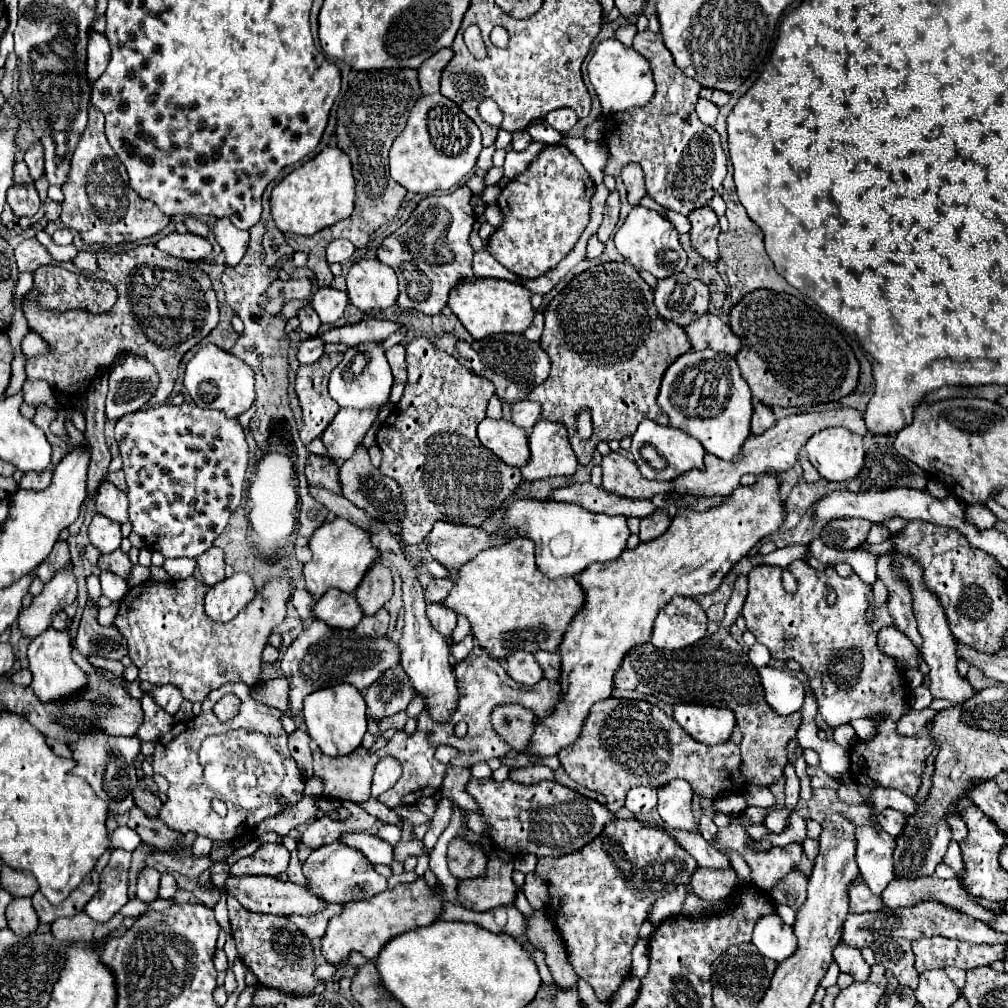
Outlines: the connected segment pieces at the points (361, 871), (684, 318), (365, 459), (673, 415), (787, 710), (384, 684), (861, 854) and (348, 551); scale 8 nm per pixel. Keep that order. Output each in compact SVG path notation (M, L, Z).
M338 841L324 845L320 849L314 849L310 857L304 861L302 871L306 877L308 891L326 903L346 903L356 899L368 899L388 889L388 881L372 869L372 863L360 851Z
M678 273L658 281L654 291L654 305L662 319L680 327L688 327L696 317L708 313L710 293L702 281Z
M356 449L356 453L342 463L340 467L340 487L342 487L342 495L352 501L358 509L364 509L372 519L378 519L380 523L400 523L404 517L404 505L400 501L400 489L398 483L392 481L390 477L382 475L380 469L376 469L370 463L368 451L366 449Z
M704 349L678 357L664 373L658 405L668 415L672 427L690 433L708 453L726 461L734 459L750 435L752 395L740 375L736 359L726 353Z
M770 665L758 667L760 681L764 687L764 699L776 713L790 715L802 707L804 699L804 687L802 683L788 671L774 669Z
M400 665L388 669L384 675L380 675L366 691L364 699L368 705L368 715L378 723L384 717L392 717L394 713L400 713L408 707L412 701L412 689L410 681Z
M856 827L856 863L862 879L872 893L882 895L886 885L894 879L892 853L896 839L874 827Z
M342 517L324 521L312 533L308 547L312 551L312 559L304 565L304 577L306 577L306 587L314 597L324 595L326 589L332 587L344 593L354 593L360 581L364 579L366 571L370 569L370 565L376 563L376 559L380 557L380 551L372 545L372 537L368 529L360 529L358 525Z

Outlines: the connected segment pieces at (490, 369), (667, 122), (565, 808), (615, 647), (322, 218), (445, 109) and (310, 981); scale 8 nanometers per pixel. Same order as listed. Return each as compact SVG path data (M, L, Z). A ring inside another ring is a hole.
M504 333L504 335L490 335L480 341L474 341L474 343L458 341L456 351L470 363L470 369L478 377L492 381L496 387L496 395L510 405L526 399L528 393L536 385L542 385L550 373L550 359L542 351L540 343L532 343L532 341L524 339L522 335Z
M648 29L636 33L632 47L650 63L656 93L652 101L640 109L626 109L624 113L608 115L604 125L608 163L602 173L618 177L624 165L638 163L644 171L648 197L670 211L688 215L694 209L706 207L724 183L726 155L720 145L720 135L696 117L694 105L702 85L676 69L660 33L652 33Z
M470 779L466 791L478 803L482 817L490 825L486 835L492 839L494 849L506 851L512 857L524 853L532 853L536 857L562 857L574 853L590 843L594 837L598 837L604 823L616 819L614 813L606 809L606 805L582 797L580 793L556 781L522 785L510 779L502 783L494 779Z
M762 475L758 483L748 487L738 487L734 493L724 501L724 505L698 513L692 509L678 509L678 515L674 517L668 531L648 543L640 543L636 549L624 551L618 559L590 565L584 569L578 577L578 583L584 589L584 605L580 613L572 619L572 625L566 629L564 641L560 643L560 657L562 657L562 701L558 703L556 711L536 723L536 731L532 735L532 741L528 745L528 751L532 755L544 757L544 755L556 755L560 749L574 743L582 731L584 719L588 717L590 707L600 701L608 699L614 689L614 673L620 667L624 655L646 641L650 641L652 623L656 613L660 611L660 605L666 605L674 595L684 597L696 597L696 595L708 595L714 593L728 571L748 555L748 551L766 535L774 533L784 519L782 501L778 495L778 481L772 475Z
M324 147L314 159L302 163L270 195L270 211L282 233L314 235L346 217L354 209L354 177L350 159L338 147Z
M442 93L422 95L410 111L404 131L392 143L388 155L390 177L412 193L430 195L434 191L448 191L474 169L480 155L480 129L476 123L460 113L454 101L448 101Z
M228 897L228 917L232 927L232 937L244 965L256 973L262 985L270 985L274 989L292 989L298 993L308 993L322 981L314 979L314 955L310 949L310 941L296 931L296 925L288 921L288 917L276 915L260 915L250 913L240 907L234 897Z

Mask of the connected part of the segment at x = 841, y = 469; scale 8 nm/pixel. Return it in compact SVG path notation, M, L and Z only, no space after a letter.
M830 427L812 435L804 449L810 463L826 481L848 481L864 465L862 437L844 427Z

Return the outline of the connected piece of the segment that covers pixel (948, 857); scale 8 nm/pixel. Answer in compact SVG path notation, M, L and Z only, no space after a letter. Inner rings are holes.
M950 841L948 843L948 851L942 859L948 867L952 867L956 871L956 875L962 873L962 855L960 855L960 849L958 849L958 843L956 841Z

